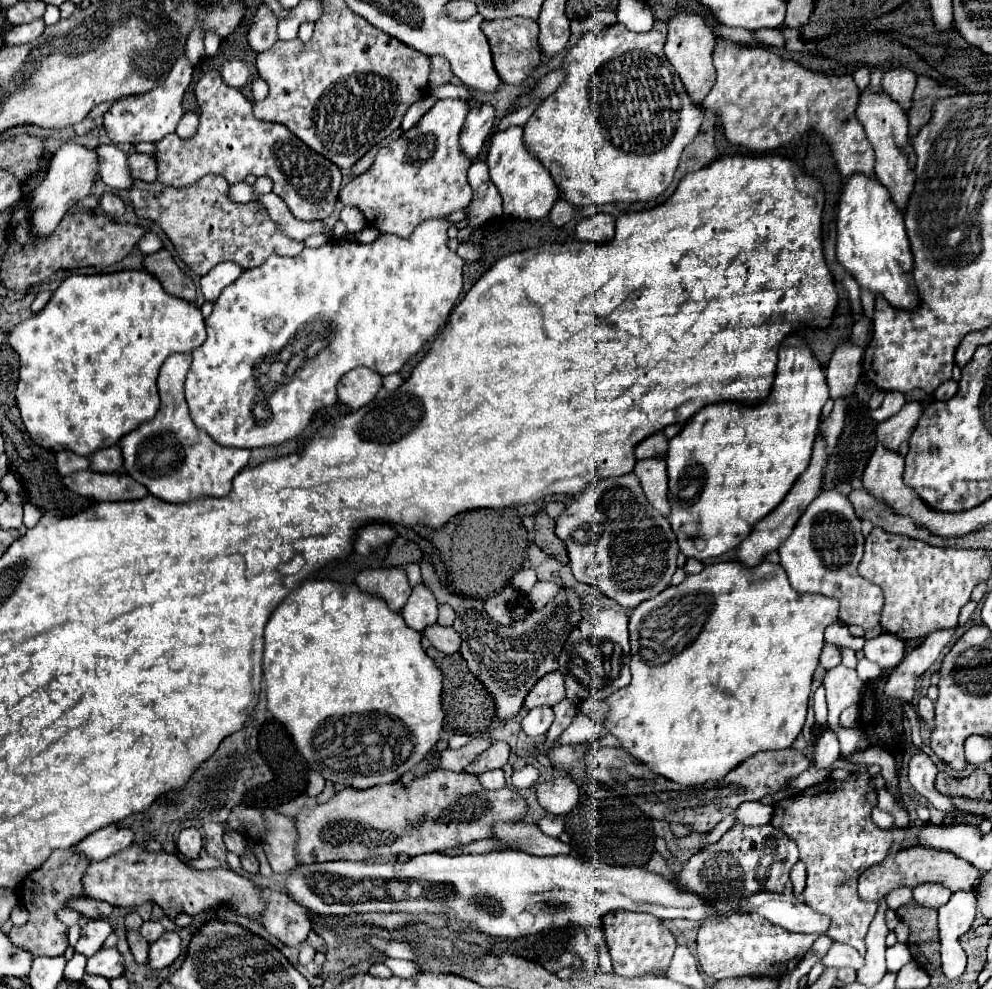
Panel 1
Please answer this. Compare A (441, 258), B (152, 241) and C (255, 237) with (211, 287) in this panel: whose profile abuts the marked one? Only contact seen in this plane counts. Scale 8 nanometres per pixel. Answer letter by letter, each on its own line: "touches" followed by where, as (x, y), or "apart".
A: touches (228, 285)
B: apart
C: touches (223, 262)

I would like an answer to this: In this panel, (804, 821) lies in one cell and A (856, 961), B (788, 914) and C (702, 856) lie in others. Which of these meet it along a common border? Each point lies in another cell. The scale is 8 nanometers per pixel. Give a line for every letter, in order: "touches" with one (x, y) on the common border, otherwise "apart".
A: touches (850, 945)
B: touches (818, 912)
C: touches (789, 837)

